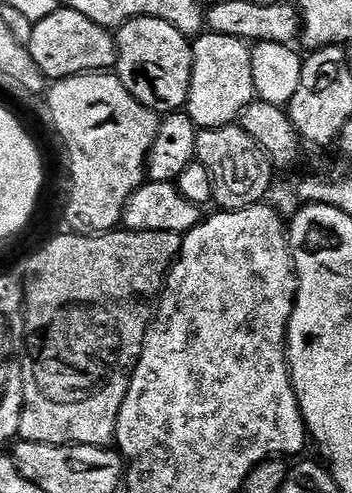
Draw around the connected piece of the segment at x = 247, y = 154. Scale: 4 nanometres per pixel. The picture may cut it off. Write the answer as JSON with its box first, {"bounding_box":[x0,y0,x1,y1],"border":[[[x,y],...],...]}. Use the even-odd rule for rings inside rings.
{"bounding_box":[196,125,276,211],"border":[[[231,125],[229,127],[208,127],[199,130],[196,141],[196,162],[204,165],[208,173],[208,181],[212,185],[214,194],[212,203],[215,208],[223,211],[239,211],[248,209],[252,205],[263,202],[267,198],[270,186],[274,183],[276,168],[270,159],[244,133],[241,125]]]}

